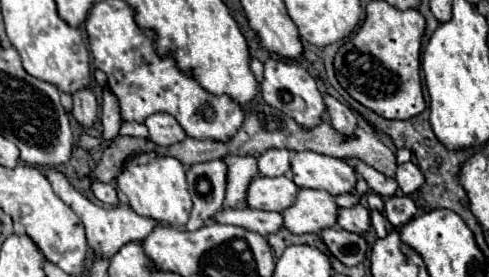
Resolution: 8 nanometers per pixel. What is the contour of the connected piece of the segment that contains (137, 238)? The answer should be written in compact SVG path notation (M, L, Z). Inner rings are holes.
M50 170L50 172L48 172L48 180L50 180L54 192L60 196L60 200L66 202L66 204L78 214L78 218L84 222L90 252L96 254L96 256L106 256L106 258L110 258L110 256L116 254L126 242L142 242L142 240L152 232L152 228L158 224L158 222L152 220L152 218L138 216L138 214L128 206L128 200L126 200L126 196L122 196L122 192L118 192L120 204L118 204L114 210L104 210L104 208L92 204L92 202L90 202L86 196L82 196L80 192L76 192L76 190L68 184L68 180L66 180L66 176L64 176L62 172Z

